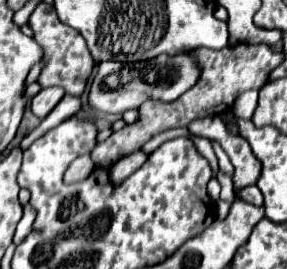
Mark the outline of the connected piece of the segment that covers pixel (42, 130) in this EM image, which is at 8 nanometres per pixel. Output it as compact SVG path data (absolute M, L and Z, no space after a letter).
M65 95L65 97L55 105L55 109L51 111L51 115L47 115L47 117L41 121L41 125L35 127L35 129L21 141L21 145L19 145L21 151L25 151L35 139L39 139L41 135L45 135L49 129L53 129L53 127L59 125L61 121L73 117L79 109L81 109L81 99L79 99L79 97L73 97L73 95Z

